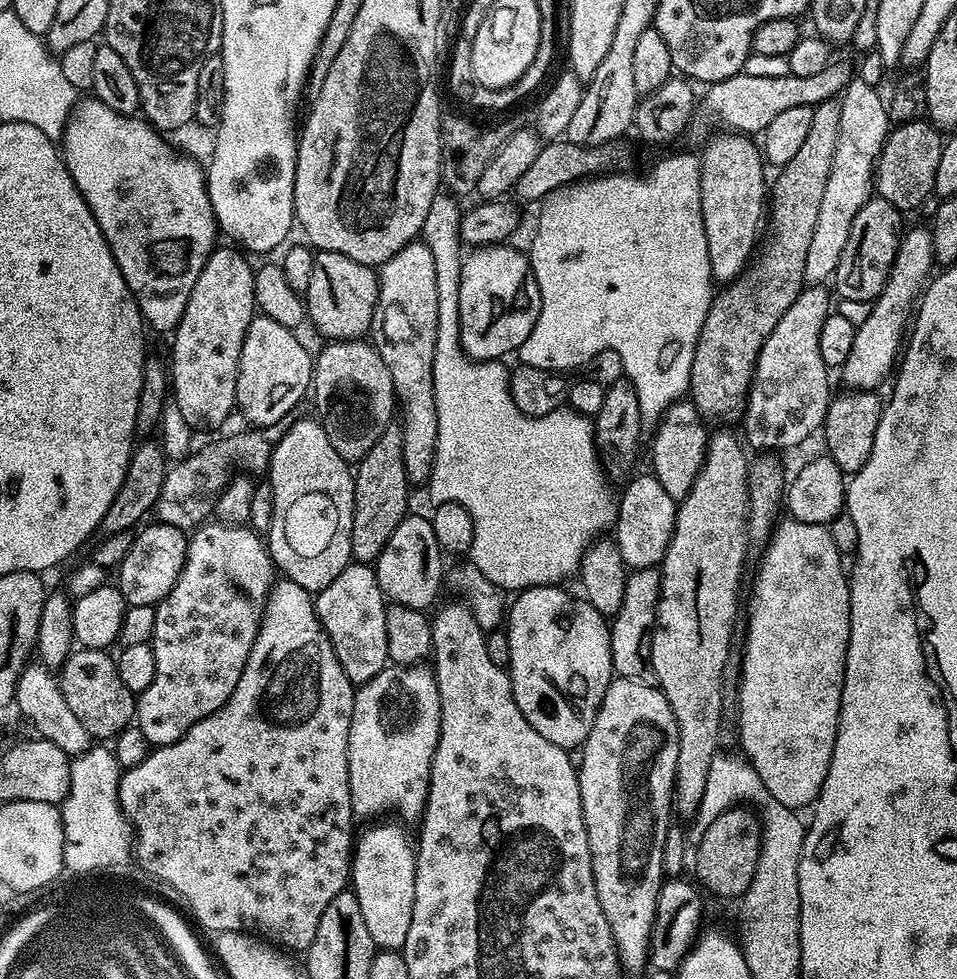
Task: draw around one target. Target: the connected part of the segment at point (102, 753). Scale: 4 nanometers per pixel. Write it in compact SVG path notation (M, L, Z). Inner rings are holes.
M90 746L81 756L75 757L69 763L70 768L70 788L66 794L63 804L59 805L61 814L61 824L64 827L64 867L68 872L96 872L99 868L120 868L127 860L130 860L130 849L134 844L134 833L131 824L124 817L124 812L120 808L120 799L118 798L118 786L120 785L120 777L122 769L119 762L116 761L116 753L108 746Z

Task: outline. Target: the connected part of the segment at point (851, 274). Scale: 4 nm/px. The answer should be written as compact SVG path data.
M878 195L868 199L858 214L854 215L853 225L849 228L849 238L842 249L841 257L838 258L834 275L837 292L835 295L839 299L871 304L879 298L886 286L886 278L890 278L894 258L898 254L902 235L900 220L900 211Z

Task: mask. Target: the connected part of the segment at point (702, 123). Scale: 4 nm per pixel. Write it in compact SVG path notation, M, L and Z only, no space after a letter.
M835 66L822 70L822 74L813 74L807 78L787 76L755 76L749 72L739 72L737 76L726 78L717 84L707 85L705 96L699 105L699 114L693 115L686 129L686 140L697 146L703 145L709 139L711 124L729 132L741 134L762 134L778 114L791 110L794 106L812 108L817 104L839 97L847 85L853 80L853 73L839 72Z

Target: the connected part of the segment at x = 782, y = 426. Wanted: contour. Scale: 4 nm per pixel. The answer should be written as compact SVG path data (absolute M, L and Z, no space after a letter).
M804 287L798 298L794 298L790 310L778 318L778 326L770 330L770 338L762 342L742 413L743 439L749 449L796 448L807 436L821 431L828 401L834 395L833 389L828 389L830 370L826 362L822 362L822 349L818 346L822 322L826 322L830 314L826 288Z

